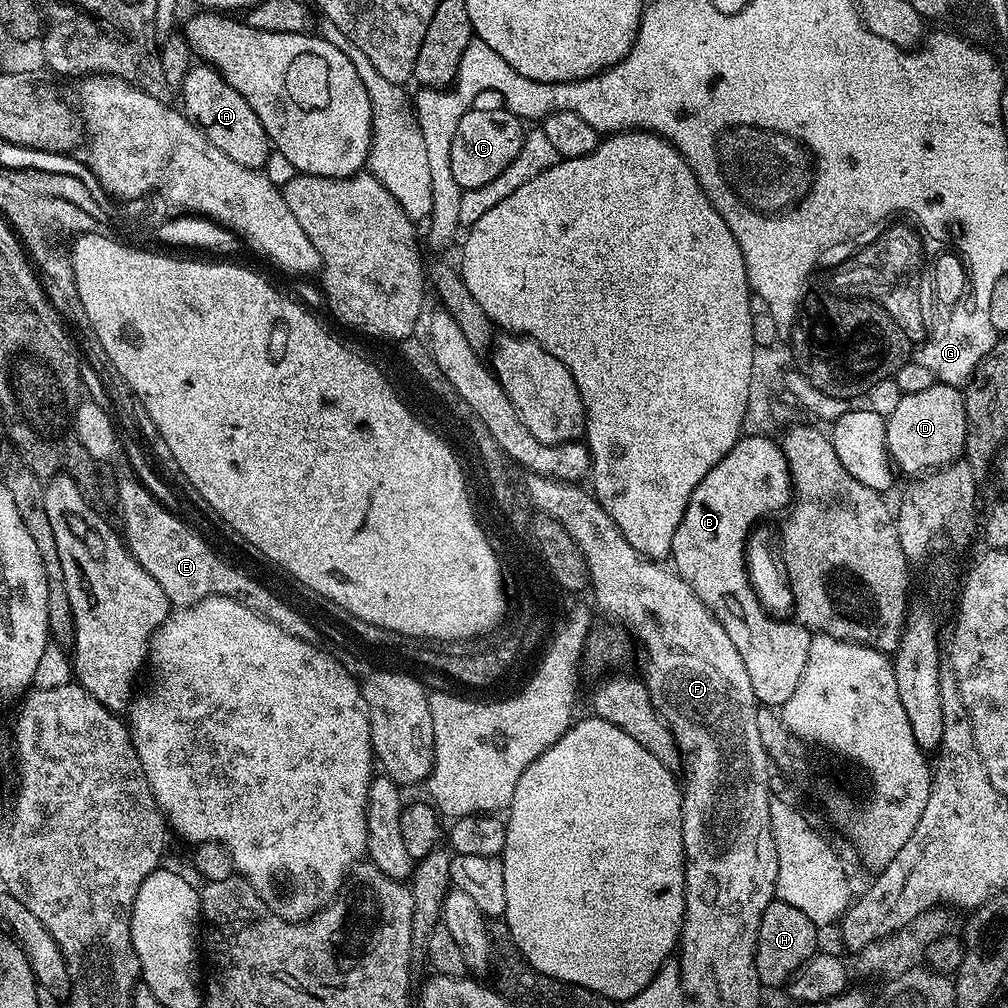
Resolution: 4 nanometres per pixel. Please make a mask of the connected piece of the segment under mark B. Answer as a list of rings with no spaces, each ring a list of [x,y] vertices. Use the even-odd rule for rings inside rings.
[[[741,435],[739,442],[712,467],[710,474],[706,474],[706,478],[698,482],[692,500],[686,506],[682,522],[678,522],[678,530],[674,530],[670,560],[678,575],[692,587],[694,594],[698,594],[698,598],[712,611],[714,618],[718,618],[722,630],[730,634],[730,642],[734,642],[742,663],[746,665],[746,674],[750,674],[750,686],[754,686],[757,701],[764,706],[783,706],[798,687],[802,670],[806,670],[806,658],[810,654],[813,633],[799,622],[777,618],[769,612],[755,592],[748,574],[745,545],[749,533],[760,520],[759,516],[776,512],[779,508],[787,509],[794,495],[792,475],[783,447],[777,441],[775,444],[772,439],[771,435]]]

